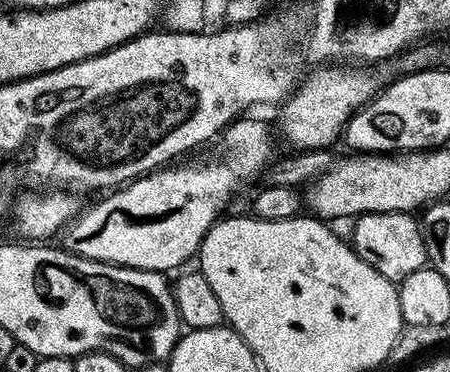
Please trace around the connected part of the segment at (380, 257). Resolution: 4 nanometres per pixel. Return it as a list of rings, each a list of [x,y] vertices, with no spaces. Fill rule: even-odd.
[[[370,212],[354,221],[355,229],[349,235],[350,243],[373,270],[377,270],[387,280],[398,282],[413,270],[428,267],[425,238],[421,236],[419,221],[409,212]]]

